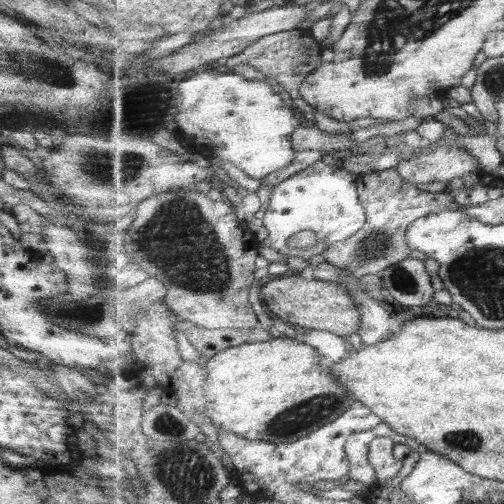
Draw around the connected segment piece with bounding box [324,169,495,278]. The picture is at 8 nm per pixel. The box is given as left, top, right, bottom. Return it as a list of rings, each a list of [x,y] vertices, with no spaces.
[[[396,169],[360,174],[358,186],[360,202],[364,204],[368,221],[357,234],[353,234],[345,242],[331,244],[325,250],[324,255],[325,261],[340,269],[351,269],[356,278],[369,273],[379,275],[381,270],[388,269],[389,266],[409,258],[413,252],[407,238],[409,227],[418,218],[433,214],[437,210],[447,210],[450,207],[457,208],[457,210],[469,210],[469,214],[473,214],[473,218],[481,218],[481,222],[489,222],[489,224],[495,222],[493,212],[485,214],[487,208],[460,206],[445,191],[435,193],[421,191],[416,184],[403,178]]]

